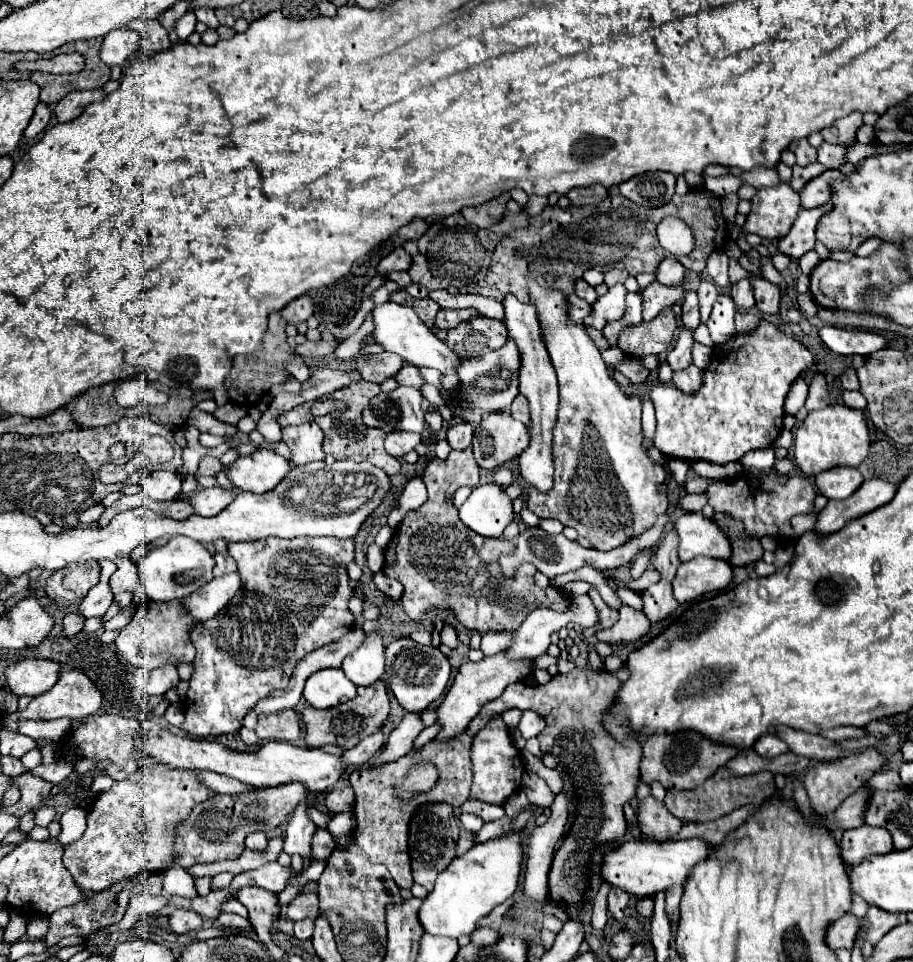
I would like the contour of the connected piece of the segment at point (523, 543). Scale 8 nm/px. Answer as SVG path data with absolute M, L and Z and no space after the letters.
M664 514L664 516L660 516L660 518L656 520L656 524L654 524L650 530L642 532L642 534L636 536L636 538L630 538L626 544L622 544L622 546L618 546L618 548L614 548L614 550L610 550L610 552L600 552L600 550L594 550L594 548L590 548L590 550L588 550L588 548L582 548L578 542L568 540L564 534L552 536L552 534L544 532L542 528L526 528L526 530L518 536L518 546L516 546L516 550L514 550L514 552L508 552L508 554L502 554L500 560L498 560L498 566L500 566L500 570L502 570L502 576L506 576L506 578L514 578L518 566L524 564L524 562L534 564L536 570L542 572L542 574L546 574L548 578L554 578L554 576L558 576L558 574L576 570L576 568L586 566L586 564L606 572L606 570L612 570L612 568L618 568L618 566L624 566L624 564L632 562L634 556L636 556L638 552L642 552L644 548L656 546L658 540L660 540L660 536L662 536L662 528L664 528L666 522L668 522L668 516Z

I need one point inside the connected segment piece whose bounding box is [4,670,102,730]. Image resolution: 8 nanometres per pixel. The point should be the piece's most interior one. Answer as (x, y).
(74, 696)

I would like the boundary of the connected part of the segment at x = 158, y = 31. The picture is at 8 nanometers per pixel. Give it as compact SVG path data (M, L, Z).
M138 18L138 20L132 20L126 26L136 30L136 32L140 32L140 36L142 36L142 50L146 50L146 52L160 52L160 50L170 48L168 32L160 26L158 20Z

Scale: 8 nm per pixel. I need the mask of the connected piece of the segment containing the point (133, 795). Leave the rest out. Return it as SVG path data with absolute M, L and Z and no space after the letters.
M138 768L122 782L102 794L96 794L88 808L88 828L80 840L64 846L62 862L74 876L76 884L86 892L102 892L122 878L140 872L160 872L172 866L174 828L190 810L206 800L210 792L188 770L170 768Z

